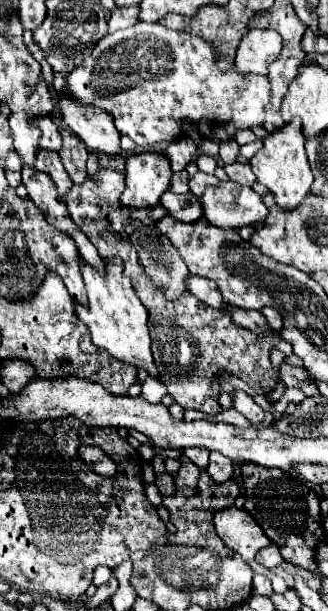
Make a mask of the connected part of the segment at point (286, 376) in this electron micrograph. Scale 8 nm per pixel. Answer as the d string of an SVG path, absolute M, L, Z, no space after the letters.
M282 361L278 365L278 373L280 373L280 381L286 385L286 387L298 387L300 381L310 381L306 377L306 371L300 369L300 367L294 367L294 365L288 365L286 361Z

